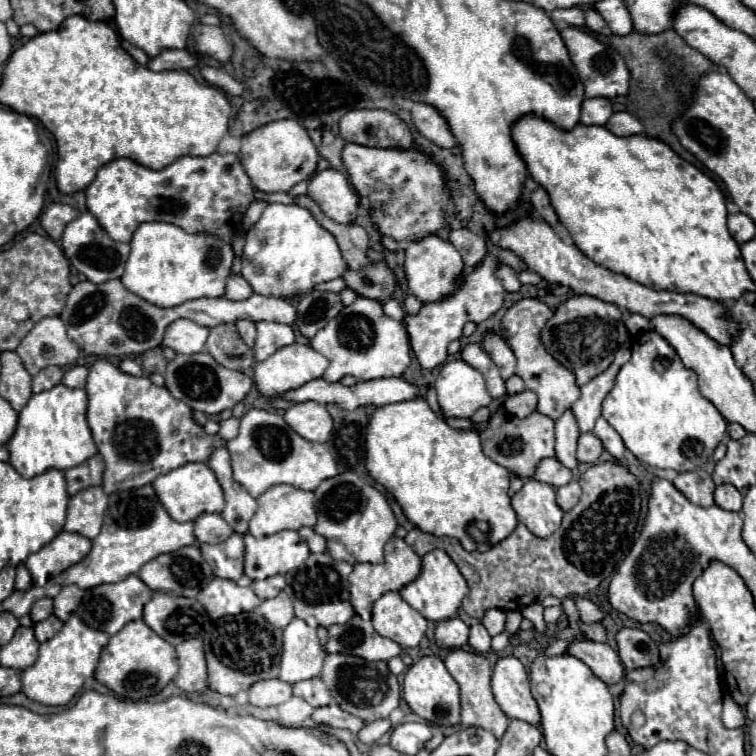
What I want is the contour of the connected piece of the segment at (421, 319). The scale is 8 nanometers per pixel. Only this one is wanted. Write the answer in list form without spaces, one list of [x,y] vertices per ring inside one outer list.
[[[486,255],[486,259],[478,265],[478,269],[464,279],[464,283],[458,287],[454,295],[444,297],[442,301],[436,301],[436,303],[424,303],[418,315],[412,315],[412,317],[406,315],[404,321],[406,321],[408,335],[410,335],[412,351],[416,353],[416,359],[424,369],[434,369],[436,365],[446,361],[448,357],[446,347],[452,339],[462,337],[464,323],[486,321],[490,315],[494,315],[502,307],[506,291],[502,283],[496,279],[494,269],[496,269],[496,257]]]

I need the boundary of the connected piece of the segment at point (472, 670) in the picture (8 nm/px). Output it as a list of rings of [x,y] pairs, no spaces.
[[[452,649],[448,651],[446,659],[444,659],[450,675],[456,679],[456,683],[460,685],[460,703],[462,703],[462,725],[464,727],[480,727],[486,729],[490,733],[494,733],[494,737],[500,741],[502,735],[508,729],[508,717],[504,715],[504,711],[498,707],[492,691],[490,691],[490,675],[492,675],[492,667],[486,661],[486,657],[476,655],[476,653],[468,653],[464,649]]]

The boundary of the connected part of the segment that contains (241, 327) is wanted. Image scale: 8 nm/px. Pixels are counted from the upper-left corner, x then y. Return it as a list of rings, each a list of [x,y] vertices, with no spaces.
[[[238,319],[236,327],[238,327],[240,337],[252,347],[254,339],[256,339],[256,325],[254,325],[254,321],[250,321],[250,319]]]

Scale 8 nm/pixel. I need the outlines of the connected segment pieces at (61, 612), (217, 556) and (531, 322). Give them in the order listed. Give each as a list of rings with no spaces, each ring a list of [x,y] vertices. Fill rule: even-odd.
[[[66,585],[56,597],[54,597],[54,615],[60,621],[66,621],[70,617],[70,613],[78,607],[80,599],[82,599],[84,591],[76,585]]]
[[[238,533],[216,545],[200,545],[202,557],[220,579],[238,581],[244,573],[244,541]]]
[[[522,299],[516,305],[508,309],[508,313],[502,319],[502,329],[504,329],[504,339],[512,347],[516,355],[516,375],[524,379],[526,389],[532,389],[538,395],[538,413],[550,417],[550,419],[560,419],[564,411],[572,407],[572,403],[578,401],[580,389],[574,381],[574,375],[560,367],[560,363],[546,353],[546,349],[540,343],[540,329],[544,323],[550,319],[552,307],[544,305],[538,299]]]

